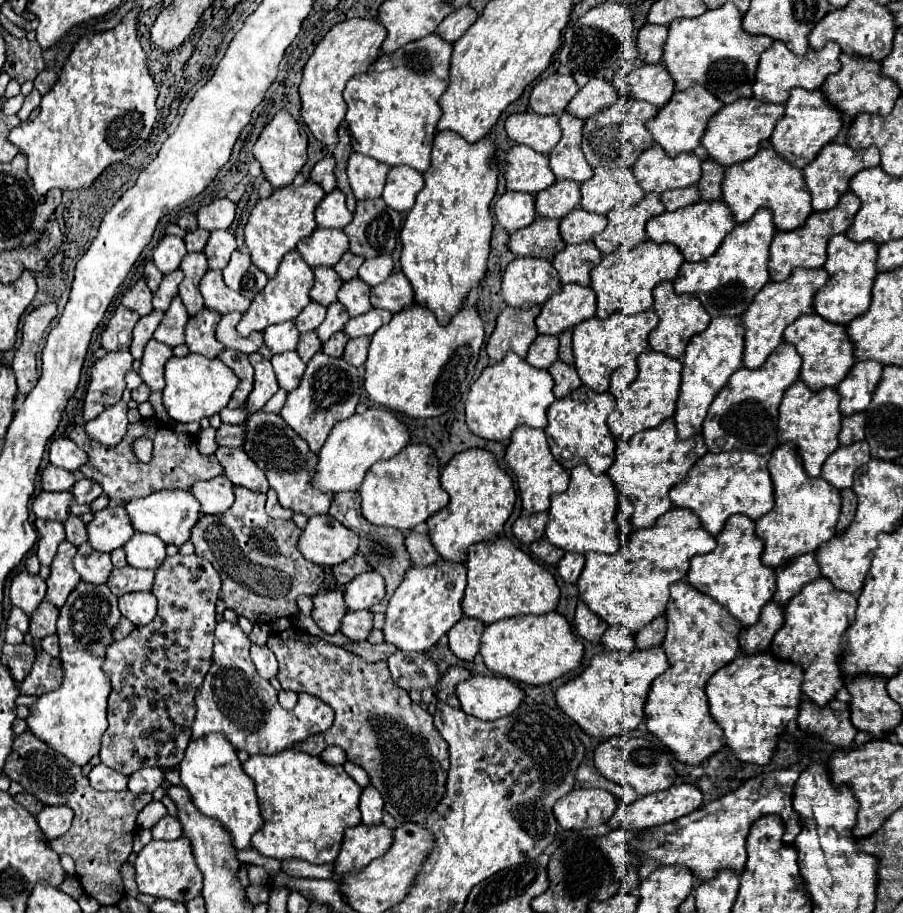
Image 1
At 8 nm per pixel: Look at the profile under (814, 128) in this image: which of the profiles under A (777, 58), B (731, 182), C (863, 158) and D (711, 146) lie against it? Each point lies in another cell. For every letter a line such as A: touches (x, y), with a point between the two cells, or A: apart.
A: touches (801, 88)
B: touches (783, 158)
C: touches (817, 154)
D: touches (777, 122)

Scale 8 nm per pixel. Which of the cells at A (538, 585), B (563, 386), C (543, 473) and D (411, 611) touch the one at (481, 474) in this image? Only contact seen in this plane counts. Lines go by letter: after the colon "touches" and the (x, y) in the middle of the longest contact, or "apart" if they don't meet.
A: touches (478, 542)
B: apart
C: touches (513, 480)
D: touches (452, 560)

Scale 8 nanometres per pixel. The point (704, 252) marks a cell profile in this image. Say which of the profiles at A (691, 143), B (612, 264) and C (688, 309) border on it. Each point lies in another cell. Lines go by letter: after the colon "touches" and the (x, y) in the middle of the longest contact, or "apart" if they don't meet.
A: apart
B: touches (668, 243)
C: apart

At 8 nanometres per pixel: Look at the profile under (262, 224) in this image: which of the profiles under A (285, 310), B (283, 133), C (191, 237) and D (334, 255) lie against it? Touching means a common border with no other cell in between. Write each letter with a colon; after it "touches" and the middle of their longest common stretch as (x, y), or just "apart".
A: touches (280, 262)
B: touches (284, 186)
C: apart
D: touches (305, 237)

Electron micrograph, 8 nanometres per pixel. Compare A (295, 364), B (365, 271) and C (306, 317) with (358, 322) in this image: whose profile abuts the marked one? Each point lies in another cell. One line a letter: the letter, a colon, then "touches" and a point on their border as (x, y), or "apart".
A: apart
B: apart
C: apart

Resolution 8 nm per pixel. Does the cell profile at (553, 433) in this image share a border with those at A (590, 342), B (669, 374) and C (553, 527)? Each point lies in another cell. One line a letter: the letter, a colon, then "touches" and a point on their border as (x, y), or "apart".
A: touches (593, 389)
B: touches (607, 417)
C: touches (589, 468)

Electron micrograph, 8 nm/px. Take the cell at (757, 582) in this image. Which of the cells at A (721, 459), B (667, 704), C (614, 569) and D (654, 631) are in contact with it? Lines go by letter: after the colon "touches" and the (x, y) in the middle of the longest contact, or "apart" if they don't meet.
A: touches (734, 514)
B: touches (715, 601)
C: touches (699, 554)
D: apart

